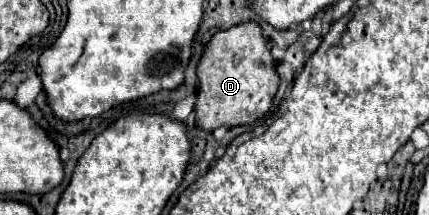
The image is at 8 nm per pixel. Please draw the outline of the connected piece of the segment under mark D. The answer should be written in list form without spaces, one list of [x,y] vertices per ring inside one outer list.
[[[242,22],[216,32],[198,62],[196,126],[212,132],[224,124],[244,126],[264,118],[272,108],[280,84],[276,68],[278,62],[270,52],[270,44],[262,34],[260,24]]]

